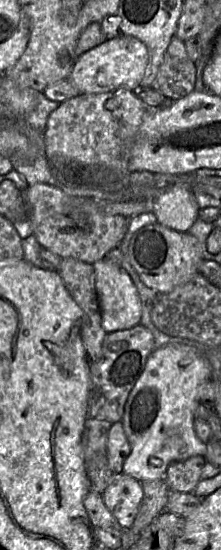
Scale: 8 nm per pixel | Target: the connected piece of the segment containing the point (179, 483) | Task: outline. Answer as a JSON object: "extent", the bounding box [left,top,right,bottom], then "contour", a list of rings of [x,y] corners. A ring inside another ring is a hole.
{"extent":[165,455,205,493],"contour":[[[197,455],[170,464],[165,475],[169,492],[193,493],[205,463],[205,457]]]}

